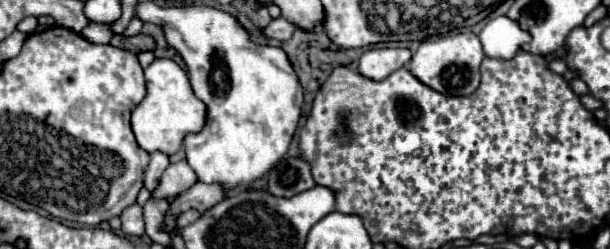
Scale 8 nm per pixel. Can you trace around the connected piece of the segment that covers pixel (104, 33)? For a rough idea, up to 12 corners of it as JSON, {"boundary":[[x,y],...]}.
{"boundary":[[91,24],[83,38],[93,44],[107,44],[111,30],[107,24]]}

